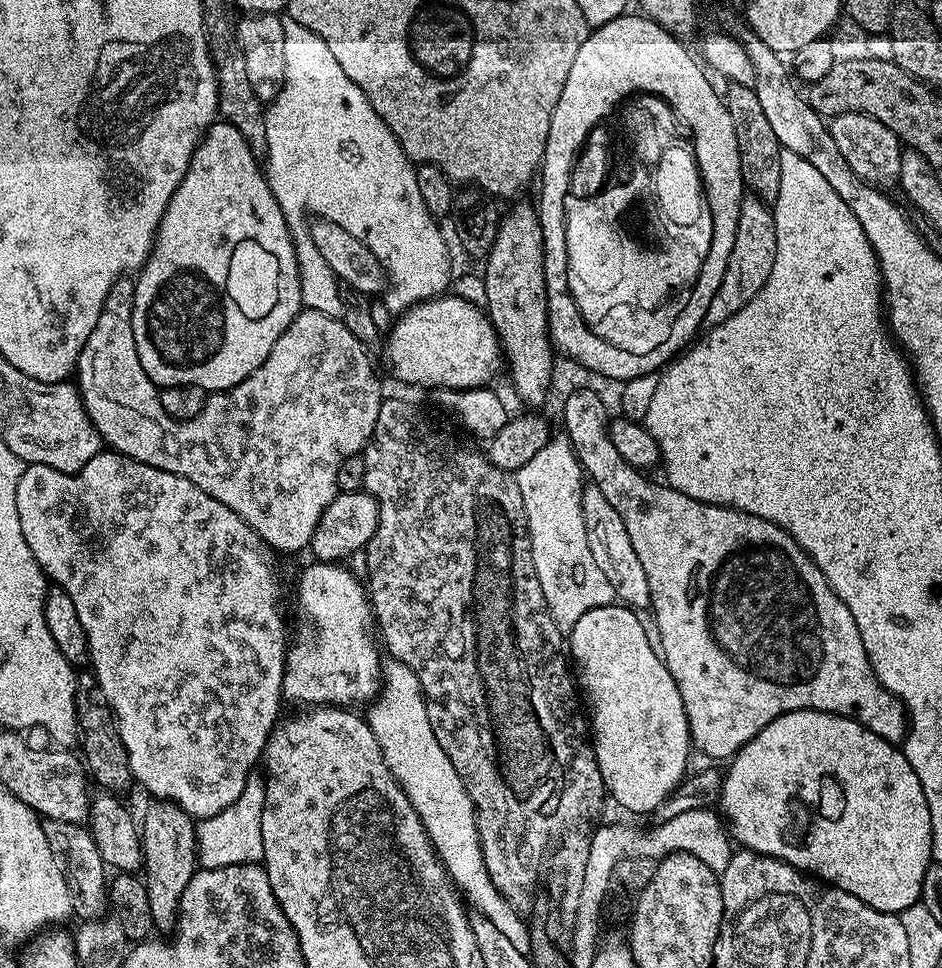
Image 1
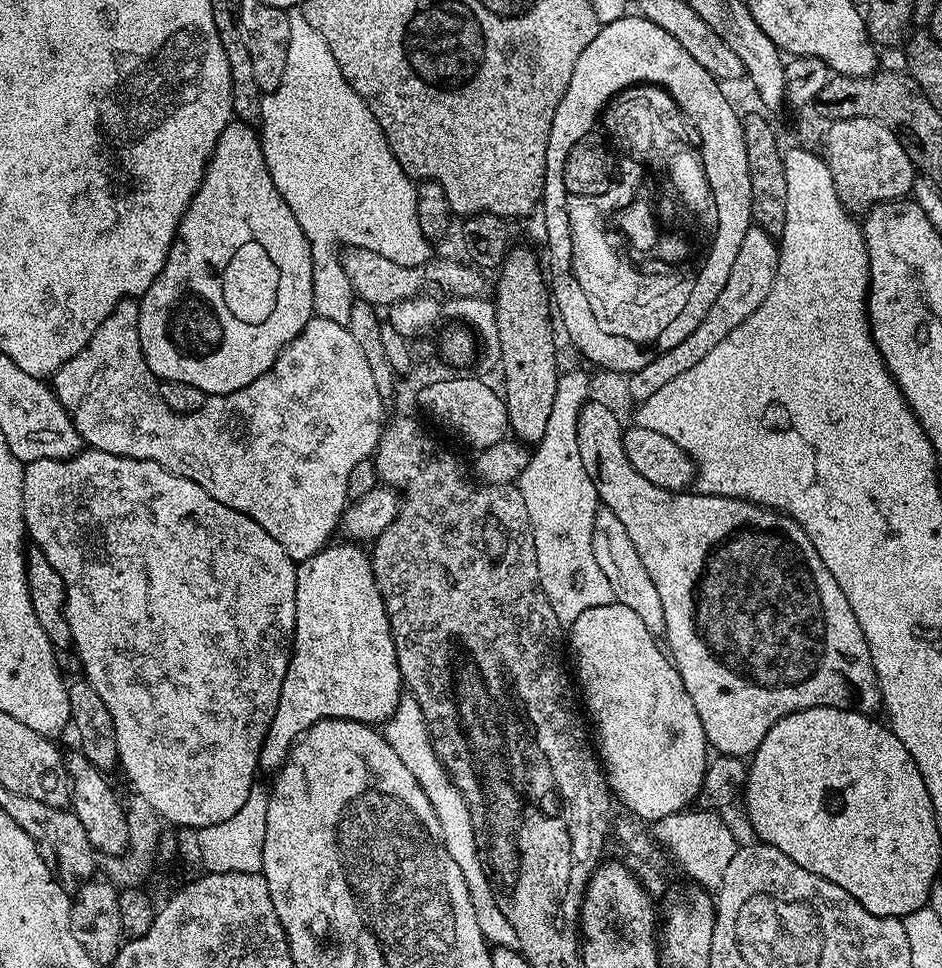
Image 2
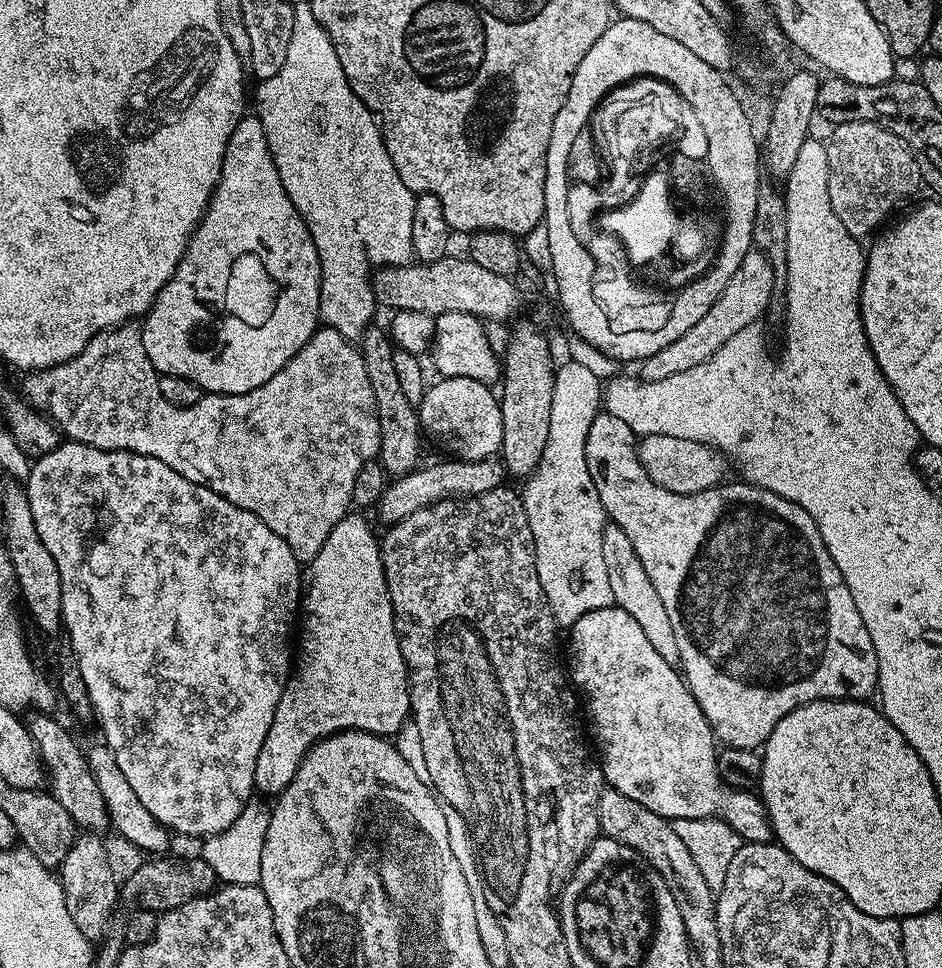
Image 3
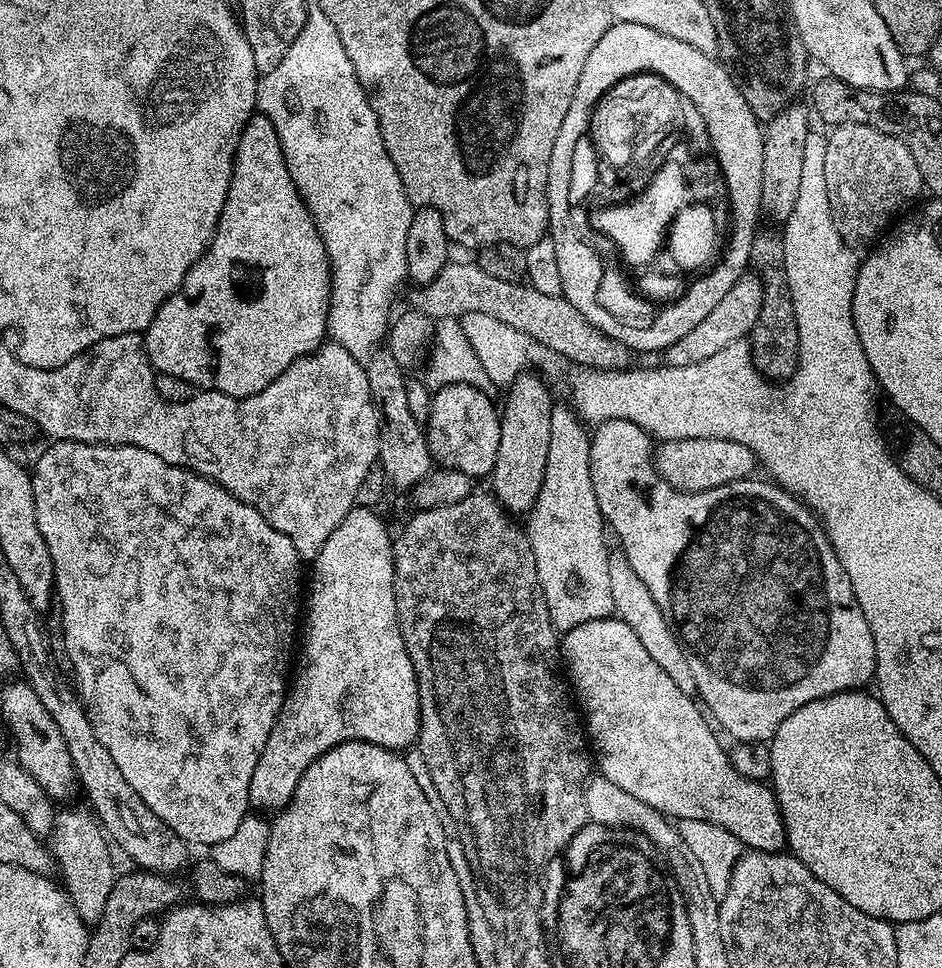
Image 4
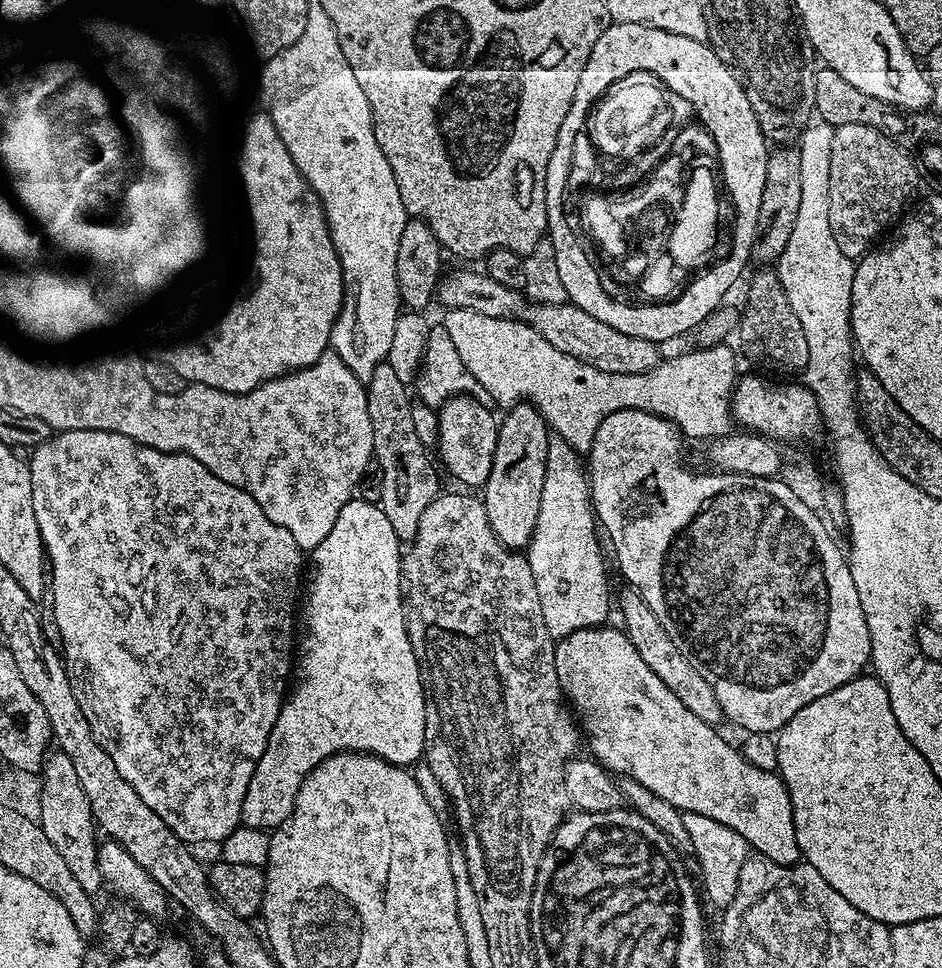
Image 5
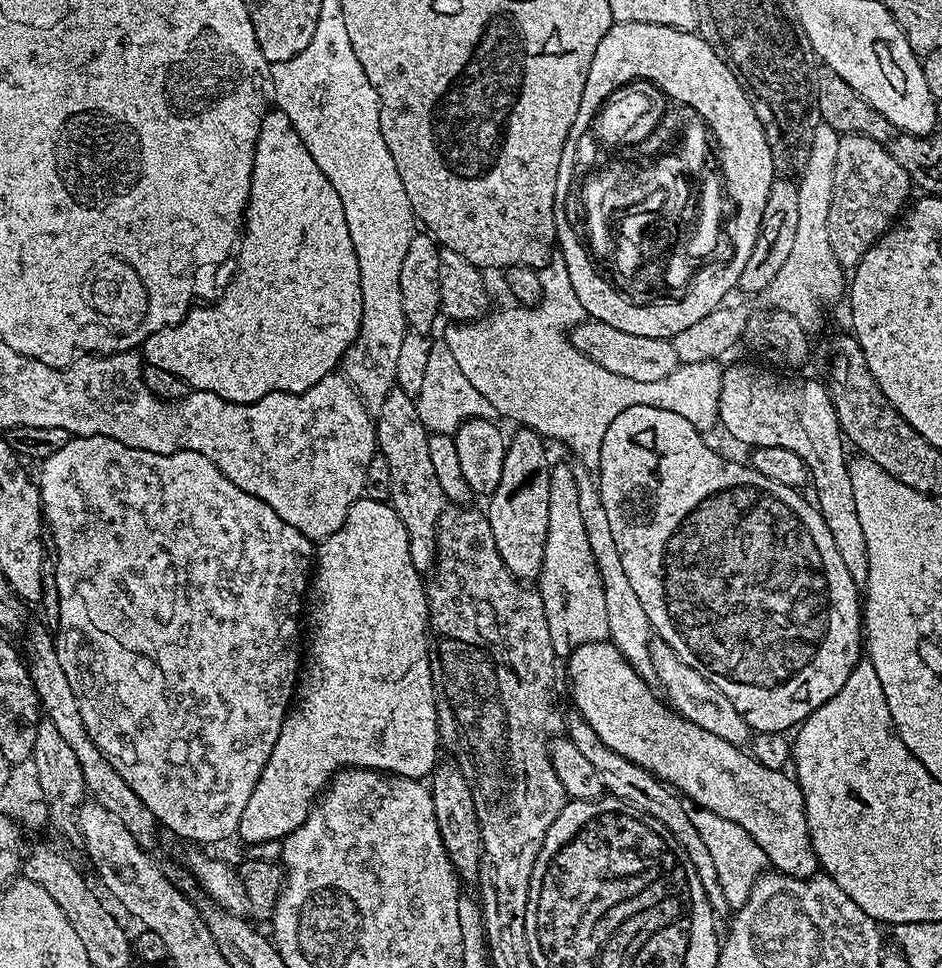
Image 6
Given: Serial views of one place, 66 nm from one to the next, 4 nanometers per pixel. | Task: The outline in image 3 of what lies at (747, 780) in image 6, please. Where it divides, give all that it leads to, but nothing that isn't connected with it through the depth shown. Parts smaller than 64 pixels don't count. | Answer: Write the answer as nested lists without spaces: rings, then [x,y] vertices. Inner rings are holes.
[[[613,606],[582,614],[582,618],[570,626],[570,632],[570,680],[578,689],[583,703],[584,700],[588,703],[592,728],[596,731],[596,744],[600,747],[598,760],[607,787],[618,790],[618,794],[626,794],[626,798],[634,798],[634,802],[642,802],[646,810],[654,810],[654,814],[668,820],[710,816],[725,820],[741,841],[750,844],[769,843],[774,833],[768,822],[764,801],[755,791],[737,790],[722,779],[722,773],[717,768],[718,741],[712,734],[708,719],[702,714],[683,675],[673,664],[666,662],[666,658],[662,658],[654,646],[650,646],[638,622],[634,622],[626,610]]]

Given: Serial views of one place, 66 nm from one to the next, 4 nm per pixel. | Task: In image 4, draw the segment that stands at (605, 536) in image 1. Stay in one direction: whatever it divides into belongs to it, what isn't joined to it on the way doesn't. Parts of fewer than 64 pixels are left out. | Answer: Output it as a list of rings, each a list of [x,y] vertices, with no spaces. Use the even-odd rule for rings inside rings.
[[[612,550],[608,554],[608,565],[610,566],[610,595],[614,598],[614,612],[619,620],[626,622],[634,634],[638,634],[638,642],[646,649],[646,654],[670,674],[674,686],[678,690],[689,694],[696,692],[696,683],[694,682],[694,670],[690,670],[688,656],[676,637],[676,632],[672,629],[672,623],[664,617],[664,608],[661,601],[654,594],[650,594],[650,589],[638,574],[634,574],[634,566],[626,558],[622,550]]]

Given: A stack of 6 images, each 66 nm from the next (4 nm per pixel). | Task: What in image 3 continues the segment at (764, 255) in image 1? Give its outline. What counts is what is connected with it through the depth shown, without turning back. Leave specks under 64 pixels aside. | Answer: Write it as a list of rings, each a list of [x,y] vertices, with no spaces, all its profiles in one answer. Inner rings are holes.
[[[755,250],[748,252],[746,258],[742,258],[738,270],[734,270],[726,290],[722,290],[718,302],[710,306],[706,318],[701,318],[695,326],[686,330],[686,334],[681,335],[684,340],[688,340],[688,370],[702,366],[702,362],[710,359],[723,344],[730,342],[730,338],[734,338],[738,330],[746,330],[751,324],[757,323],[761,319],[759,316],[767,310],[775,288],[778,288],[778,282],[764,253]]]

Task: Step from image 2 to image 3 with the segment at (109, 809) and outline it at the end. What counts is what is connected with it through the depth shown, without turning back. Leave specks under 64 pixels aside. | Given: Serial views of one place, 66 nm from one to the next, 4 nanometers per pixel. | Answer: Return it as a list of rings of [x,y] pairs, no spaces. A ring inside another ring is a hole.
[[[36,714],[31,721],[27,721],[28,732],[34,738],[36,749],[40,751],[40,759],[44,762],[46,769],[46,780],[50,787],[50,795],[58,802],[62,802],[62,807],[66,809],[66,814],[70,814],[70,818],[81,829],[87,830],[93,834],[104,834],[109,831],[110,819],[106,810],[106,802],[102,798],[102,790],[98,788],[98,782],[94,782],[94,774],[88,765],[88,757],[85,749],[76,745],[76,740],[52,717],[52,714]]]

